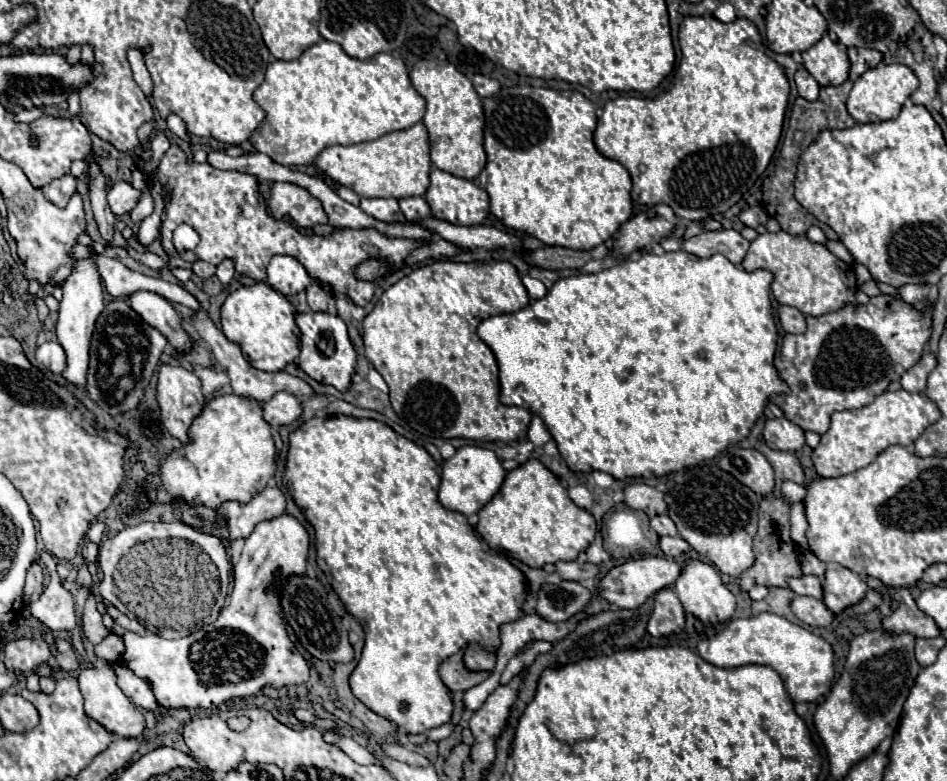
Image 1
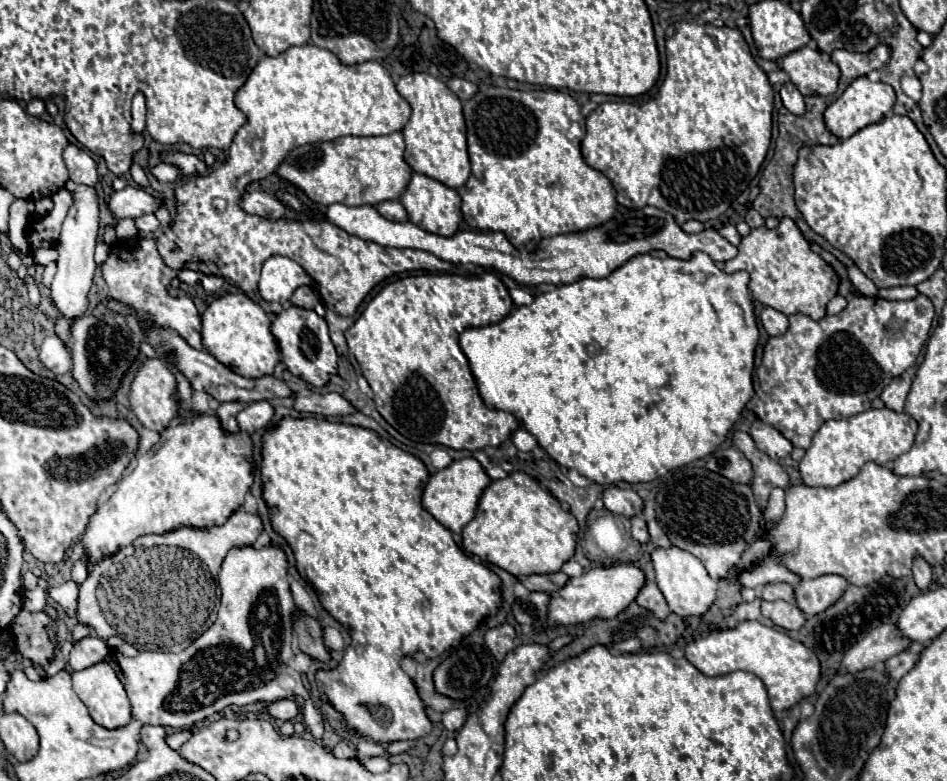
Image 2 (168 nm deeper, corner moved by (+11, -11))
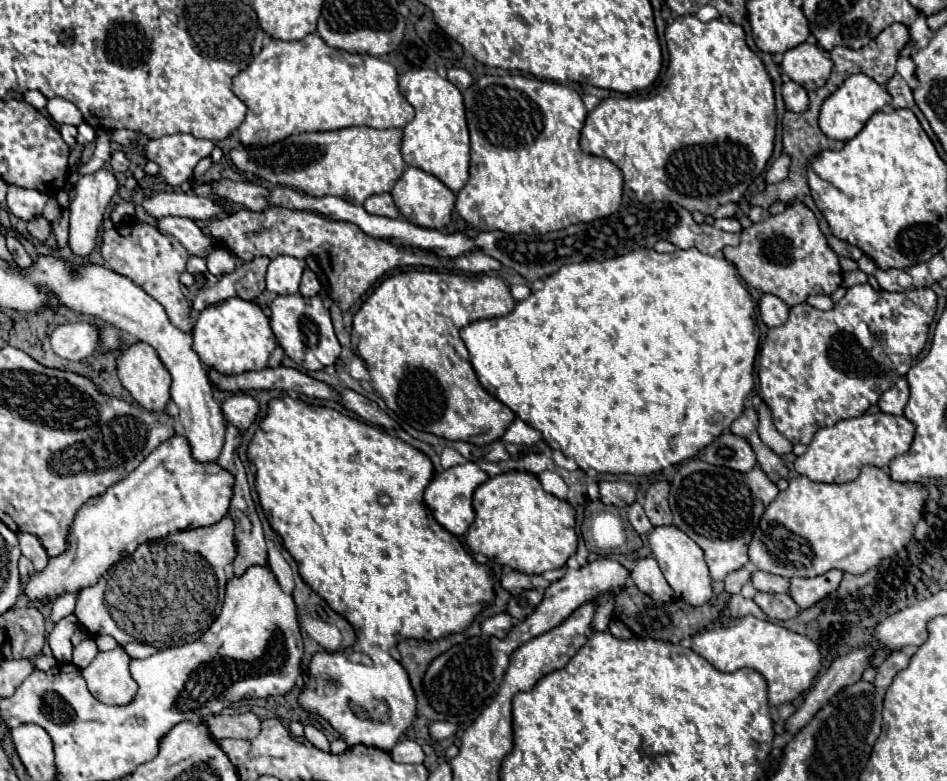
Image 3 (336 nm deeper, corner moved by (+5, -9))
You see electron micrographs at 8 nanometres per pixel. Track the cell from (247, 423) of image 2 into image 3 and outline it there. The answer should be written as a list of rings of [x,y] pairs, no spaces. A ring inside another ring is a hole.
[[[233,394],[221,404],[221,410],[229,424],[247,430],[259,414],[259,402],[251,394]]]

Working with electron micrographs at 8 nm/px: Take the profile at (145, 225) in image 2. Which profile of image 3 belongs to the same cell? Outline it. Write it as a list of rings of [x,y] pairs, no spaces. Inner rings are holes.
[[[173,216],[159,218],[157,228],[165,234],[175,236],[187,248],[189,254],[205,258],[207,254],[211,254],[217,248],[217,242],[209,236],[203,236],[201,228],[189,218],[173,218]]]

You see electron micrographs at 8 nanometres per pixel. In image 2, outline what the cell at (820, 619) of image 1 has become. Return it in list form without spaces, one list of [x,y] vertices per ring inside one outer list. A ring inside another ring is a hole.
[[[775,600],[775,602],[761,602],[761,614],[773,624],[785,628],[785,630],[799,630],[805,624],[803,612],[797,608],[797,604]]]

